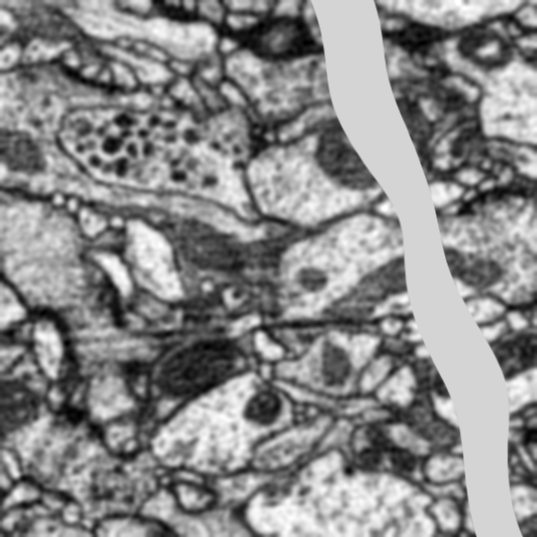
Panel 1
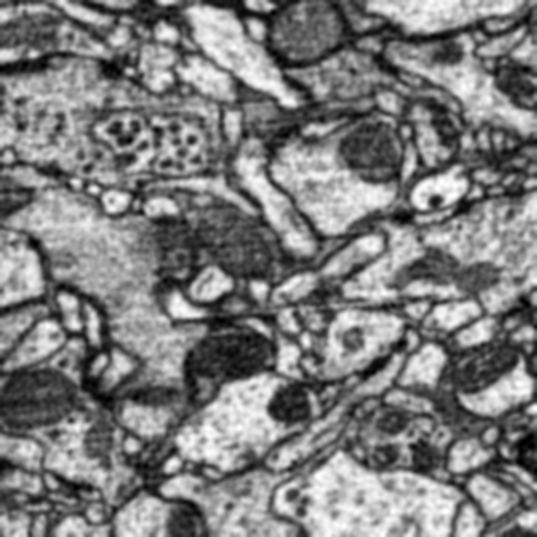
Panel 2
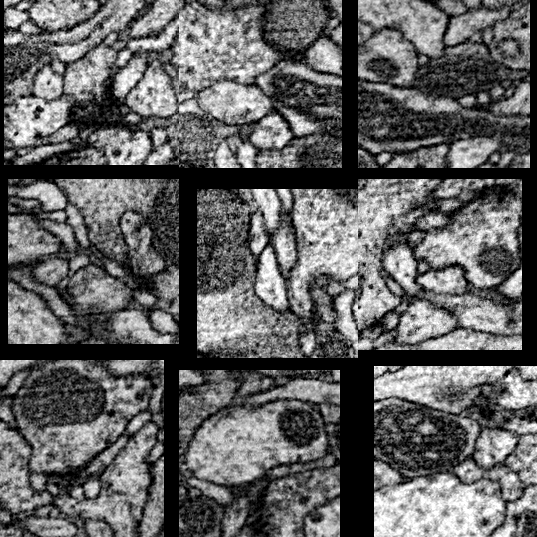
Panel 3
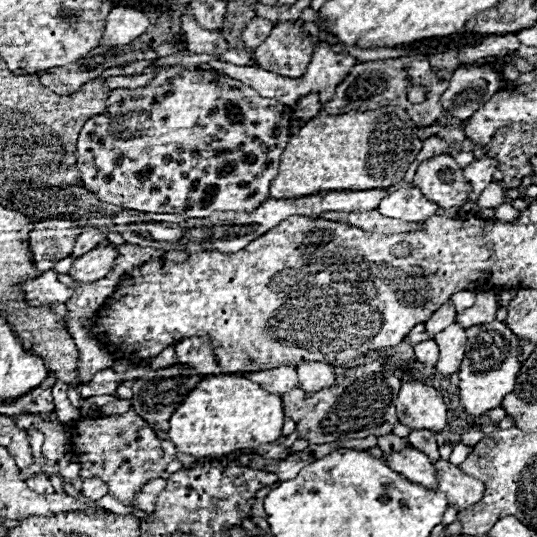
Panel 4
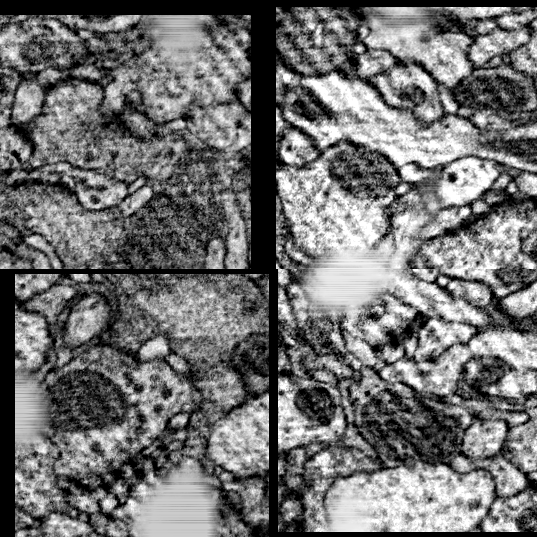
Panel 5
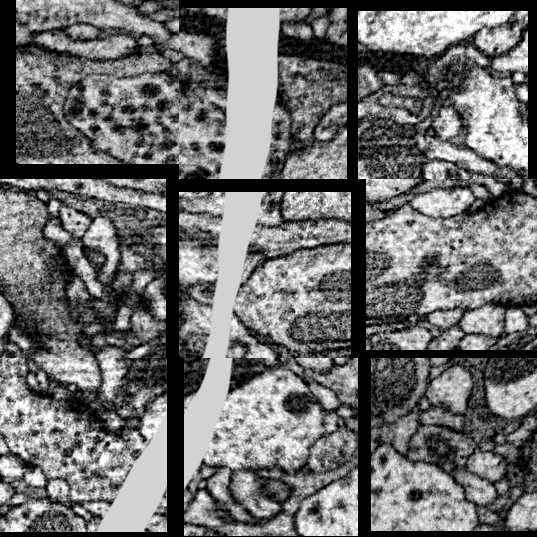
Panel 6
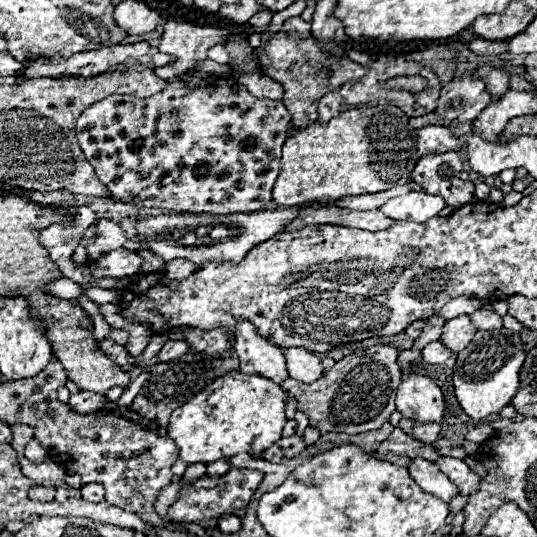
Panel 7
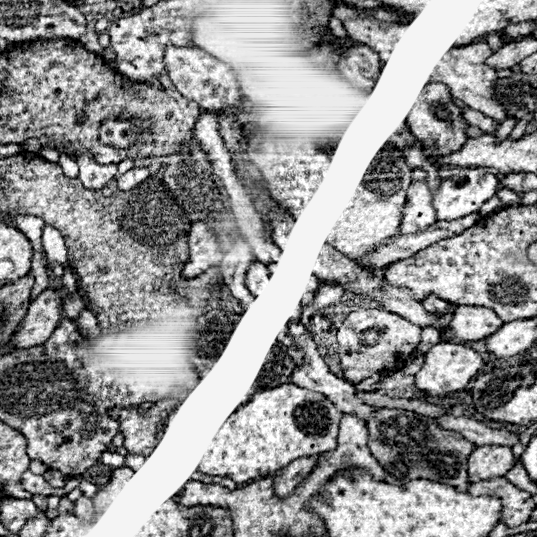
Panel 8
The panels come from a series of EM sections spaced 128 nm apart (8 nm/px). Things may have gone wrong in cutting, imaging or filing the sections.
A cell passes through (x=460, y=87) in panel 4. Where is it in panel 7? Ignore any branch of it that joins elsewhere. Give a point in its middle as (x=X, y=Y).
(x=463, y=100)

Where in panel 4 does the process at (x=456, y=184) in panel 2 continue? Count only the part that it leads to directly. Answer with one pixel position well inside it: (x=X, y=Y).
(x=410, y=205)

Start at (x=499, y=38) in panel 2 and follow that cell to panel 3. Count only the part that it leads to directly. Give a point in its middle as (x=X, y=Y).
(x=462, y=27)

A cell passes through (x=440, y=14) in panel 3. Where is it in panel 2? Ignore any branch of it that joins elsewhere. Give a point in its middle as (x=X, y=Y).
(x=485, y=104)

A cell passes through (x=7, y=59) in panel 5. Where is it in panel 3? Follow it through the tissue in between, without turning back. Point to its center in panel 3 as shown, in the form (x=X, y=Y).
(x=61, y=11)

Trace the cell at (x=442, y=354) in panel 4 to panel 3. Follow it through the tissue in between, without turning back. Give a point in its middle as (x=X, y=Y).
(x=452, y=281)

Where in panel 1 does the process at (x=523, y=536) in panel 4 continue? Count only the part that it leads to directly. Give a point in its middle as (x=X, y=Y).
(x=524, y=501)

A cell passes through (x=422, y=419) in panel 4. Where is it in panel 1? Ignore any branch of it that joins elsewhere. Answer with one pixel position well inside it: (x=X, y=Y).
(x=399, y=392)

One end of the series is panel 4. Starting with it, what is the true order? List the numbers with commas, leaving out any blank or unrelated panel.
4, 7, 6, 1, 2, 8, 5, 3

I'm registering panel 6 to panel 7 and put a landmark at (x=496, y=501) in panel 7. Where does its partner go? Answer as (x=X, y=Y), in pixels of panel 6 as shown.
(x=522, y=498)

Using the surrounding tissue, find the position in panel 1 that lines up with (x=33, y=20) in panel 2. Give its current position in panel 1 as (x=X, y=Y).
(x=9, y=27)

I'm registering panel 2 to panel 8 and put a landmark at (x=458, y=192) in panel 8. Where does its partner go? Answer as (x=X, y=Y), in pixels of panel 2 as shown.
(x=444, y=181)

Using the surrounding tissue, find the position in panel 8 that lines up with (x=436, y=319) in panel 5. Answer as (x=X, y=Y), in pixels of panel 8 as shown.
(x=445, y=338)

